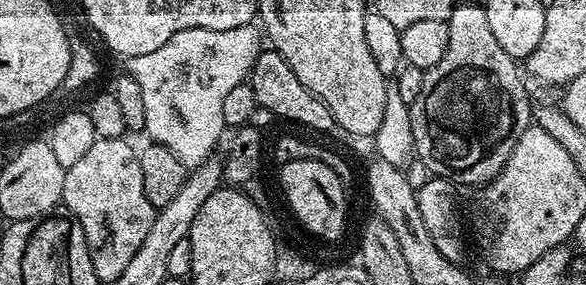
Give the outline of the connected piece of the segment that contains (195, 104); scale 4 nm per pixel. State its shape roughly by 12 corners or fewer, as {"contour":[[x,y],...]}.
{"contour":[[262,30],[179,31],[128,58],[148,140],[189,171],[214,156],[223,102]]}

